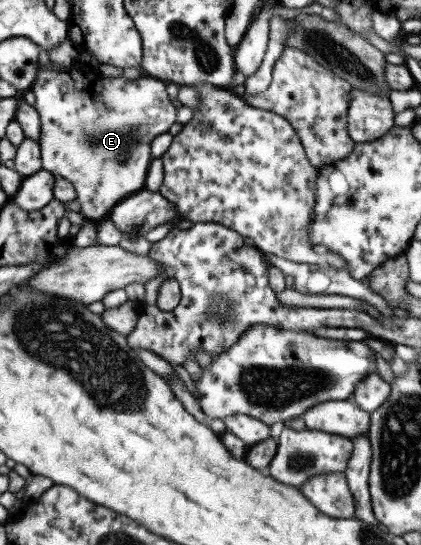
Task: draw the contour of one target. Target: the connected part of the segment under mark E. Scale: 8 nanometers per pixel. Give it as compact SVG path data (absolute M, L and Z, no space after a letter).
M71 63L67 67L61 66L61 68L54 68L54 66L46 68L39 65L36 80L29 90L34 94L35 103L33 108L37 111L40 122L40 133L37 142L40 147L41 170L47 170L47 172L71 182L73 190L75 190L75 200L80 204L78 212L81 216L98 222L105 218L111 208L121 199L144 189L146 172L150 161L153 159L150 156L150 143L155 136L167 133L169 126L175 122L176 108L173 107L167 93L165 93L165 82L145 75L142 75L138 80L127 80L122 75L117 76L117 78L105 78L98 73L97 67L89 68Z

